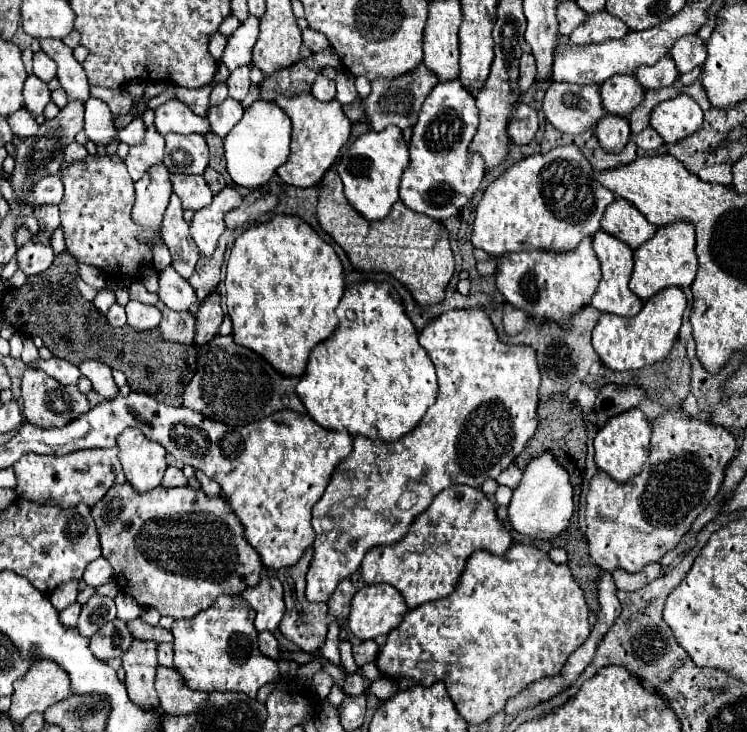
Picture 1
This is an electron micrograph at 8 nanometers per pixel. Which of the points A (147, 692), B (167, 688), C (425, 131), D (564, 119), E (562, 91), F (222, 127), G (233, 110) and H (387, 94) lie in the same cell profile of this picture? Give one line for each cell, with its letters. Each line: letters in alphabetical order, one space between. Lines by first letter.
A
B
C
D E
F G
H

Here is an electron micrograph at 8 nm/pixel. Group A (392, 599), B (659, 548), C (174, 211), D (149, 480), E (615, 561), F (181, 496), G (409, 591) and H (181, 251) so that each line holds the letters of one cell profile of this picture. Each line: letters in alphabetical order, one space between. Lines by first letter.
A
B E
C H
D
F
G

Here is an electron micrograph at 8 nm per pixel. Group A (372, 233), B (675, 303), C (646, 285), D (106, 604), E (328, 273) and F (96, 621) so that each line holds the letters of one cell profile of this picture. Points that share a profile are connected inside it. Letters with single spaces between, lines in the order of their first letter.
A
B
C
D F
E

